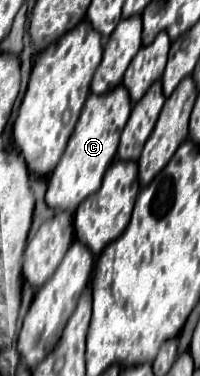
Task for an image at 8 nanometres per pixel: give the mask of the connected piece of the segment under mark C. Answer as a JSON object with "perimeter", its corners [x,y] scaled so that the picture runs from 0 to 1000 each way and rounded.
{"perimeter":[[[590,226],[560,242],[510,247],[510,253],[470,253],[470,247],[440,253],[410,285],[400,316],[380,327],[380,343],[330,386],[330,402],[310,423],[290,428],[280,449],[240,465],[240,508],[230,508],[240,551],[340,556],[350,566],[370,566],[400,535],[420,535],[450,513],[490,508],[520,455],[580,418],[580,391],[600,375],[610,332],[630,332],[650,295],[660,295],[660,269],[620,226]]]}

